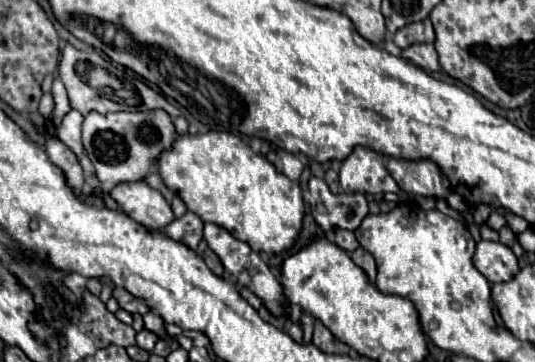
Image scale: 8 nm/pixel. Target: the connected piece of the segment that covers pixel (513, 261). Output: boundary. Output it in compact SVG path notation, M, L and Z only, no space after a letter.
M478 242L474 254L474 266L486 276L488 282L510 282L518 268L518 258L502 242Z

